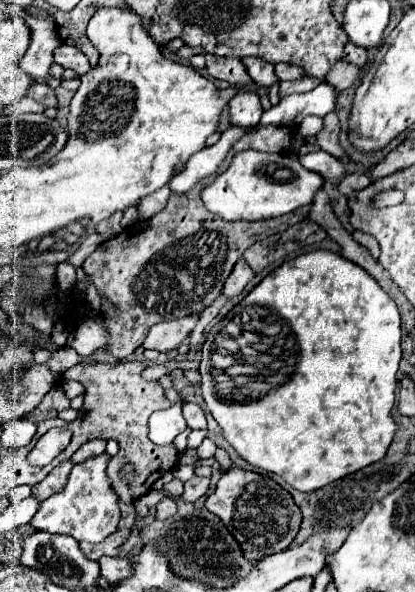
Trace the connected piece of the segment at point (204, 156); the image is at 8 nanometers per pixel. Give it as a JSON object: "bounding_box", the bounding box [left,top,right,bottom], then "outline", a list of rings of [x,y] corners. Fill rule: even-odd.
{"bounding_box":[170,129,250,193],"outline":[[[228,129],[222,133],[220,141],[212,147],[206,147],[202,151],[198,151],[196,155],[192,155],[188,159],[188,165],[186,169],[176,175],[172,181],[170,181],[170,189],[176,191],[176,193],[186,193],[196,181],[200,181],[202,177],[208,177],[212,173],[216,173],[218,165],[222,163],[222,159],[226,157],[230,145],[234,141],[238,141],[244,133],[248,133],[250,129]]]}

